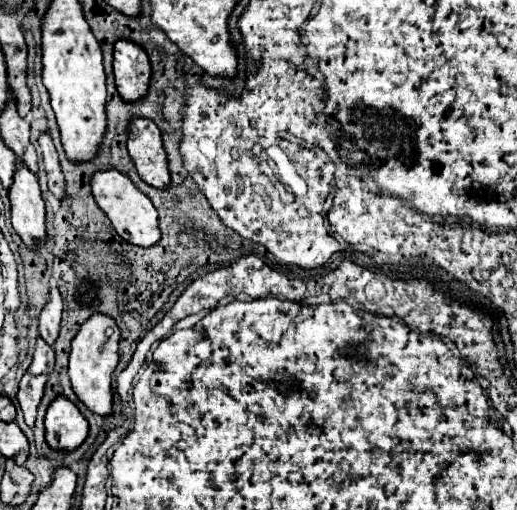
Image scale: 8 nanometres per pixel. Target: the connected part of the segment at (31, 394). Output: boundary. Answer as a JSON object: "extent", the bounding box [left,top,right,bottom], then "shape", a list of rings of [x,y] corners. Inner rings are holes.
{"extent":[17,373,47,427],"shape":[[[25,373],[21,383],[19,383],[19,393],[17,393],[17,401],[25,413],[25,423],[29,427],[33,427],[35,421],[35,413],[37,413],[37,405],[43,397],[43,387],[45,387],[47,375],[31,375]]]}

